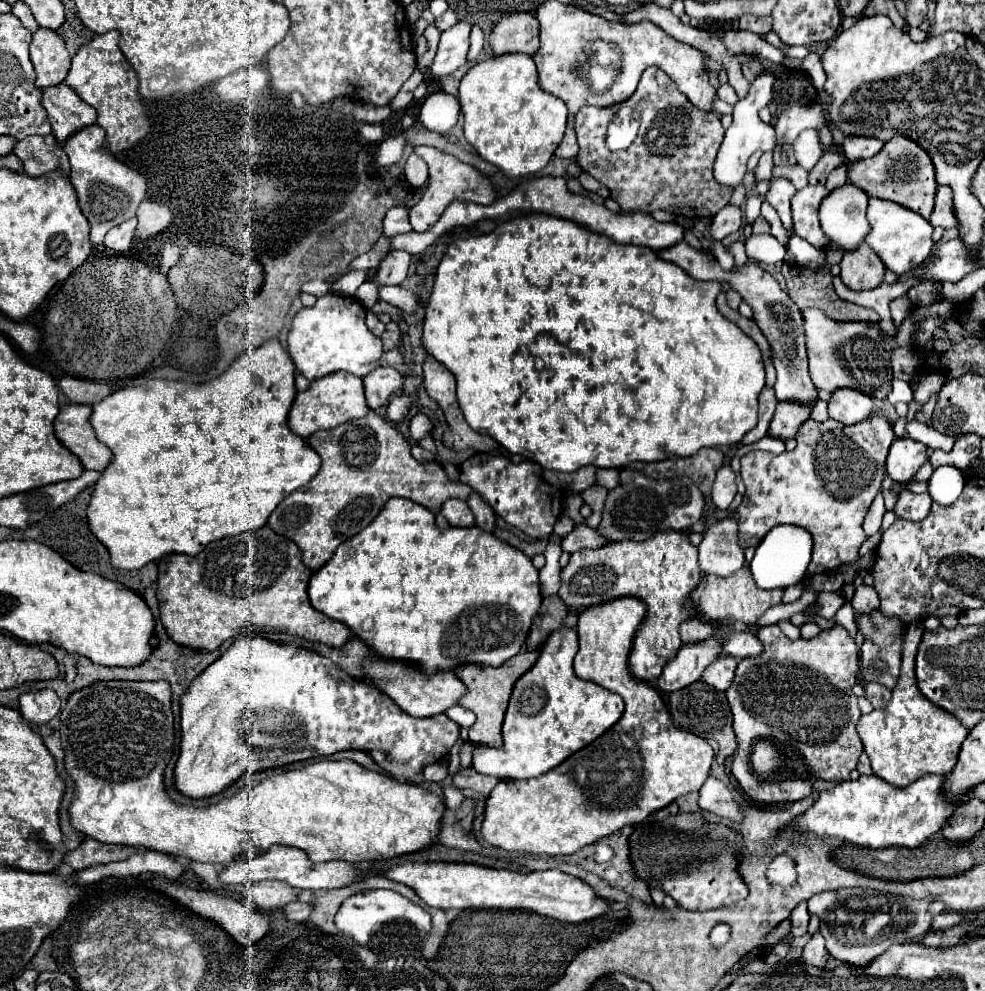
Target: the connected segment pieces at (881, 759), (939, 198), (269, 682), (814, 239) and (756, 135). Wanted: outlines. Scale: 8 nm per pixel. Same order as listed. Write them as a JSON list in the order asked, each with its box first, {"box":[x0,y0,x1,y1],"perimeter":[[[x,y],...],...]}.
[{"box":[856,621,968,787],"perimeter":[[[916,621],[906,627],[902,643],[902,669],[890,703],[882,711],[862,715],[856,723],[856,731],[862,739],[866,755],[870,757],[874,775],[894,787],[908,787],[916,779],[930,773],[948,775],[954,769],[960,747],[968,735],[968,731],[958,725],[954,715],[946,715],[946,711],[934,707],[916,687],[914,657],[922,633],[924,621]]]},{"box":[930,185,960,229],"perimeter":[[[946,185],[938,187],[938,191],[936,191],[936,205],[934,205],[930,223],[934,227],[944,227],[944,229],[960,225],[956,219],[956,213],[954,213],[954,205],[952,205],[952,189]]]},{"box":[174,637,460,799],"perimeter":[[[252,637],[252,639],[242,639],[236,641],[218,661],[214,661],[202,675],[198,675],[192,685],[188,687],[188,691],[180,697],[180,707],[182,707],[182,715],[180,715],[180,729],[182,729],[182,743],[180,743],[180,757],[174,769],[174,777],[176,777],[176,787],[194,799],[202,799],[202,797],[210,797],[220,793],[224,787],[228,787],[232,781],[236,781],[242,773],[254,773],[254,771],[262,771],[268,767],[280,767],[292,761],[304,761],[304,759],[312,759],[312,757],[324,757],[324,755],[332,755],[338,751],[346,751],[346,749],[360,749],[366,751],[374,757],[374,761],[378,765],[382,765],[386,771],[390,771],[398,781],[424,781],[422,775],[418,775],[422,771],[422,767],[432,765],[440,759],[444,759],[450,749],[454,747],[454,743],[460,737],[460,727],[458,723],[454,723],[452,719],[448,719],[444,713],[440,715],[432,715],[432,717],[412,717],[408,713],[404,713],[388,695],[380,693],[376,687],[372,687],[370,683],[350,677],[348,673],[344,673],[340,667],[336,667],[334,661],[326,659],[324,655],[304,649],[304,647],[296,647],[296,645],[288,645],[288,643],[278,643],[278,641],[270,641],[266,637]]]},{"box":[792,187,826,247],"perimeter":[[[804,187],[796,191],[792,197],[792,219],[794,219],[794,233],[814,247],[826,247],[826,235],[822,235],[818,223],[818,205],[826,197],[826,187]]]},{"box":[714,71,776,187],"perimeter":[[[760,71],[758,77],[752,81],[748,93],[744,99],[740,99],[736,105],[734,105],[734,121],[730,125],[730,129],[726,131],[724,135],[724,143],[718,151],[718,157],[716,157],[716,165],[714,165],[714,179],[718,183],[724,183],[724,185],[730,185],[730,187],[736,187],[738,183],[742,183],[742,177],[746,173],[746,161],[748,157],[762,149],[762,151],[768,151],[768,149],[774,149],[776,145],[776,135],[774,135],[774,129],[766,123],[760,121],[758,117],[758,111],[762,107],[766,107],[772,99],[772,87],[774,87],[774,81],[776,81],[776,75],[772,71]]]}]

